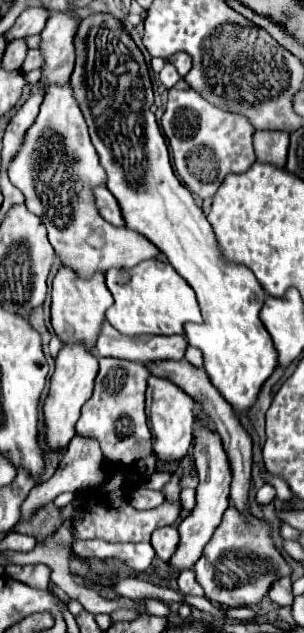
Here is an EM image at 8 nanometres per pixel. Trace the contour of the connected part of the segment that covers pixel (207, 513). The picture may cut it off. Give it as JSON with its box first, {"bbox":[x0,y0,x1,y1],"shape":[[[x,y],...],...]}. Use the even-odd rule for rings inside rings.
{"bbox":[169,422,231,570],"shape":[[[197,422],[195,430],[193,430],[193,458],[195,458],[195,468],[197,468],[197,474],[199,474],[197,506],[179,524],[181,542],[179,542],[179,548],[177,548],[175,556],[169,562],[175,570],[183,570],[183,568],[193,568],[195,566],[195,562],[199,560],[199,556],[201,556],[201,552],[205,548],[205,542],[211,540],[211,534],[219,526],[221,516],[223,516],[223,512],[229,506],[229,484],[231,484],[229,458],[227,458],[227,454],[223,450],[219,434],[215,430],[211,430],[209,426],[203,426],[201,422]]]}

